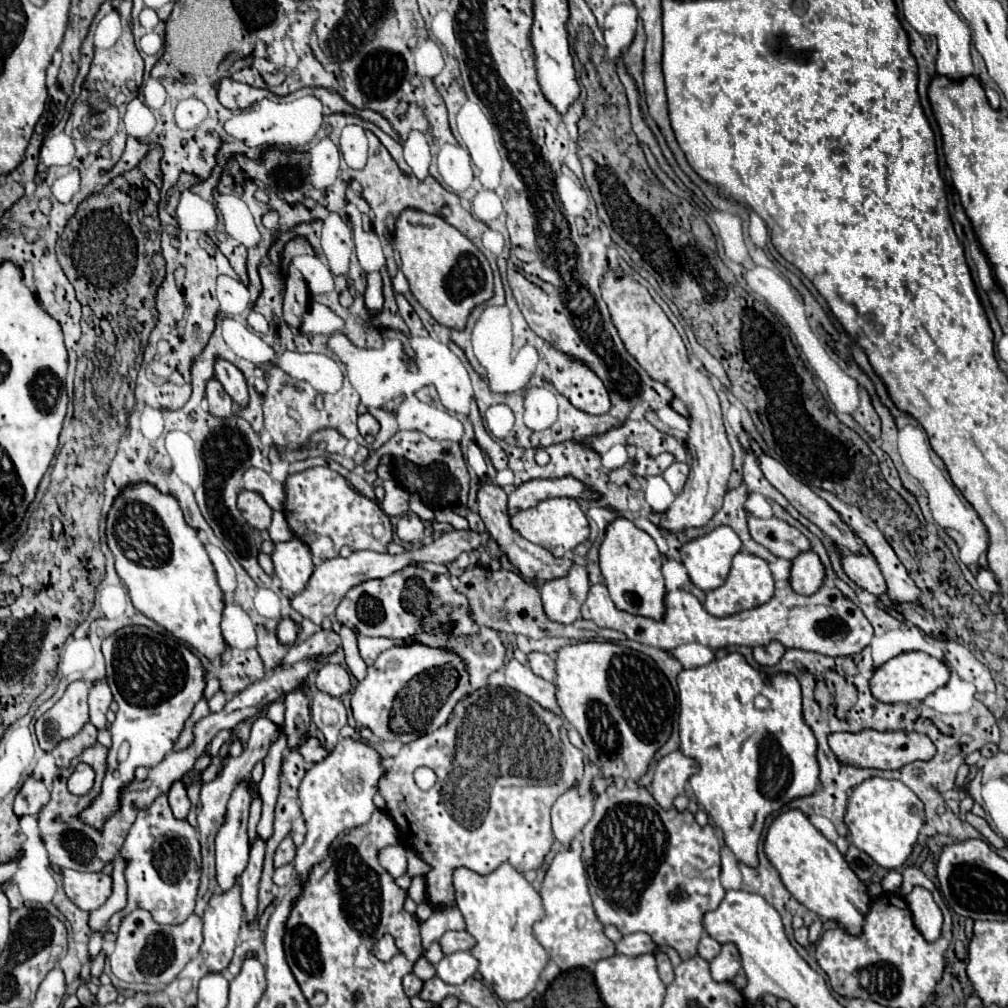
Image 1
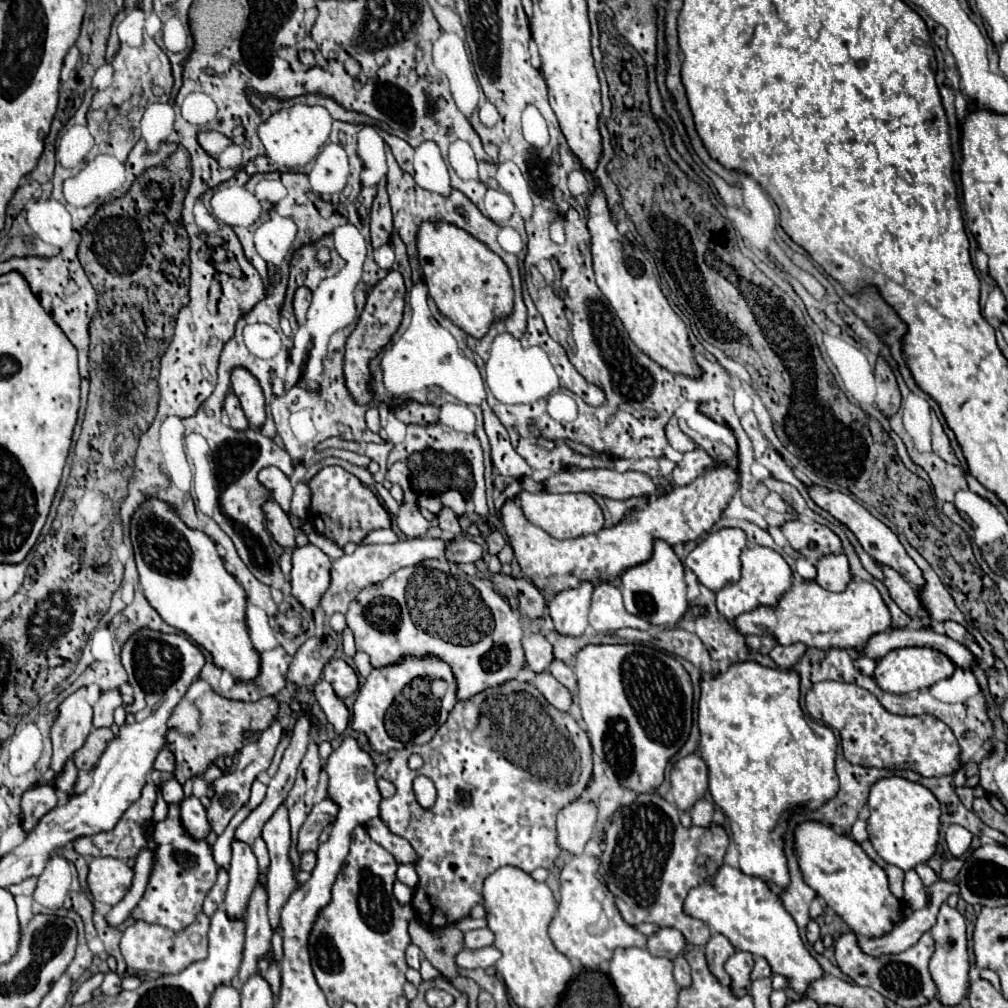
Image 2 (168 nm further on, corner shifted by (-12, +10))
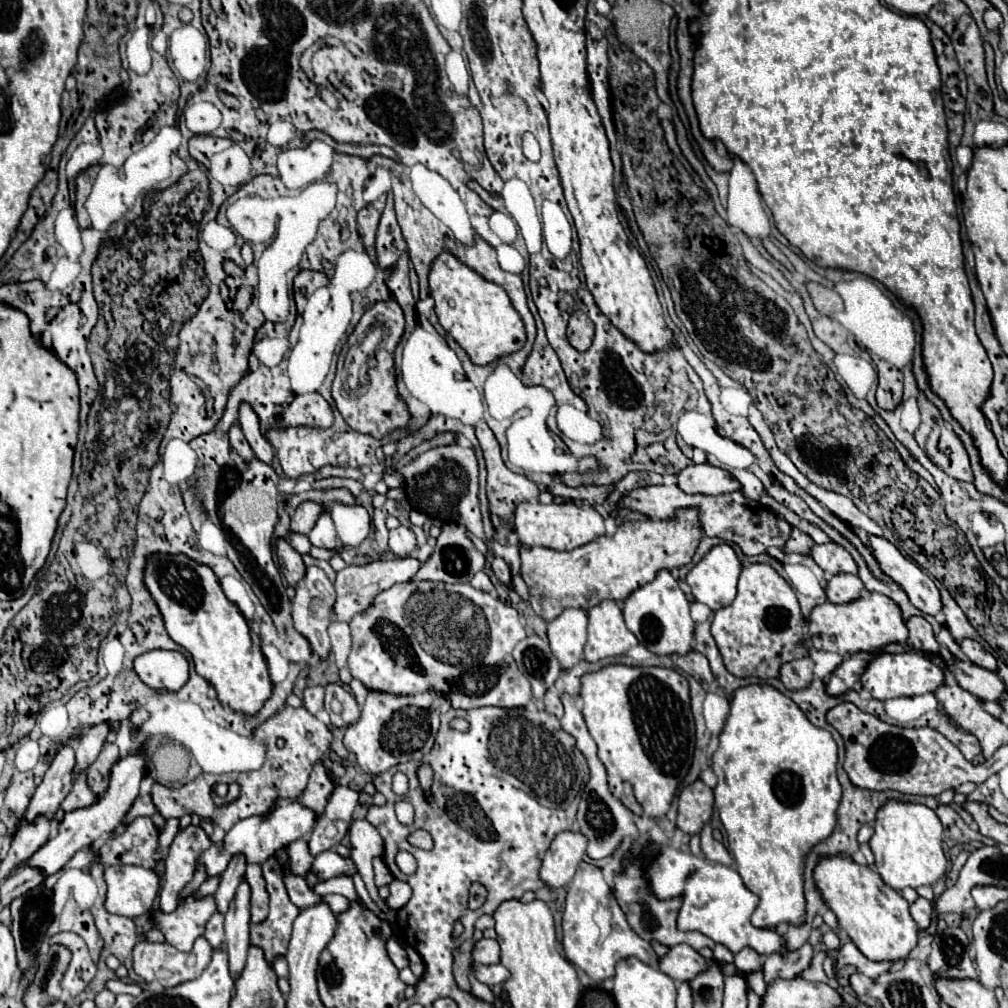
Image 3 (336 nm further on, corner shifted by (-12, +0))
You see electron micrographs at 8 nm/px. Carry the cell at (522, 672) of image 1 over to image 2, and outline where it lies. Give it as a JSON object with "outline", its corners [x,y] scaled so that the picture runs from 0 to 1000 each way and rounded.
{"outline":[[[544,666],[532,668],[530,680],[538,686],[538,689],[544,693],[544,697],[548,697],[556,705],[565,707],[565,703],[569,699],[569,691],[552,672],[548,672],[548,668],[544,668]]]}

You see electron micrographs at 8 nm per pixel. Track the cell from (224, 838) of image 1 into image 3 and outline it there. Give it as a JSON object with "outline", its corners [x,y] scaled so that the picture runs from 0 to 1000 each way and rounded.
{"outline":[[[244,874],[238,876],[226,906],[222,908],[222,926],[226,938],[226,951],[228,951],[228,965],[232,971],[238,969],[244,947],[248,939],[248,880]]]}

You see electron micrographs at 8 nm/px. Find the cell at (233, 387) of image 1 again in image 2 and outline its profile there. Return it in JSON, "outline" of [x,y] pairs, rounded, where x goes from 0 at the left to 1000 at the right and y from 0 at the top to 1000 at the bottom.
{"outline":[[[234,364],[230,368],[230,388],[236,392],[248,422],[256,426],[264,416],[264,408],[262,408],[262,390],[254,374],[246,366]]]}

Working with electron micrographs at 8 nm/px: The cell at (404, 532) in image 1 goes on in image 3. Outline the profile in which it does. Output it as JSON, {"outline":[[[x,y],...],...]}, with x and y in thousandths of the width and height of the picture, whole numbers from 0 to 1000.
{"outline":[[[393,523],[387,527],[385,545],[393,553],[403,553],[407,547],[413,545],[413,531],[405,523]]]}

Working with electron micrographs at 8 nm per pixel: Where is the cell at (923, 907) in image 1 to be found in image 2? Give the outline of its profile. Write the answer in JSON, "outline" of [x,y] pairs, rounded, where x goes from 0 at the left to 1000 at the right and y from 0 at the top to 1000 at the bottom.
{"outline":[[[935,896],[933,904],[931,904],[931,914],[929,918],[923,922],[927,934],[929,934],[929,943],[923,951],[923,965],[927,975],[931,977],[931,985],[933,985],[933,993],[937,997],[948,997],[958,981],[960,981],[960,936],[958,936],[958,914],[956,910],[950,906],[950,902],[942,900],[940,896]]]}

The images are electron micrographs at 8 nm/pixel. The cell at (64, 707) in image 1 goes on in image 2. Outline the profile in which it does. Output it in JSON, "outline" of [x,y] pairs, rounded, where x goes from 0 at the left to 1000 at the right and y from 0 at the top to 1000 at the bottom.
{"outline":[[[79,682],[58,699],[58,707],[50,725],[54,741],[52,763],[56,769],[62,765],[65,753],[71,751],[71,747],[79,743],[79,739],[83,739],[89,725],[91,701],[85,695],[85,682]]]}

